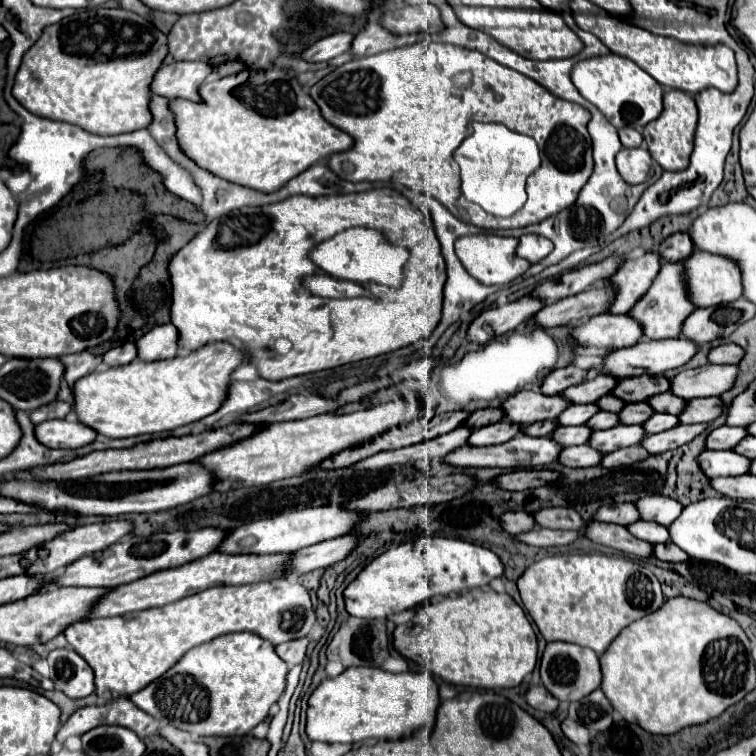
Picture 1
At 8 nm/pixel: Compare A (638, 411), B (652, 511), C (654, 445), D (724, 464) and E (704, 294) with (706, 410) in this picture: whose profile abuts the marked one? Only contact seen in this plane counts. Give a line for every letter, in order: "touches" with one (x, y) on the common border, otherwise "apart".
A: apart
B: apart
C: touches (694, 423)
D: apart
E: apart

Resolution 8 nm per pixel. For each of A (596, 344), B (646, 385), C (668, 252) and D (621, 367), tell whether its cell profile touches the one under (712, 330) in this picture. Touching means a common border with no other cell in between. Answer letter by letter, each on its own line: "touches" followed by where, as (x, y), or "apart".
A: apart
B: apart
C: apart
D: touches (690, 339)

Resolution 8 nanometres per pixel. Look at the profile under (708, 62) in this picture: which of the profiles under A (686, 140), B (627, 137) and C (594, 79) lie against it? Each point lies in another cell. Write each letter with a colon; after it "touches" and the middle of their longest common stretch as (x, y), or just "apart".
A: touches (679, 89)
B: apart
C: touches (640, 67)

